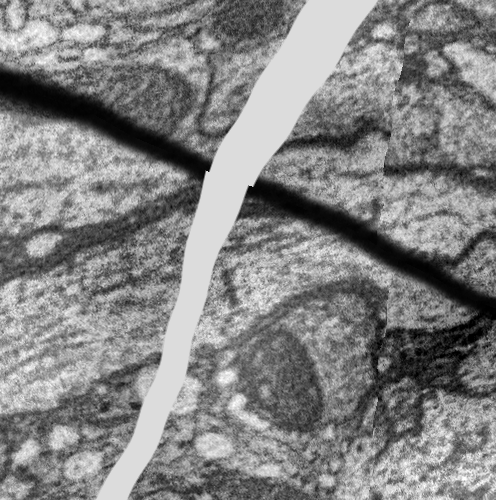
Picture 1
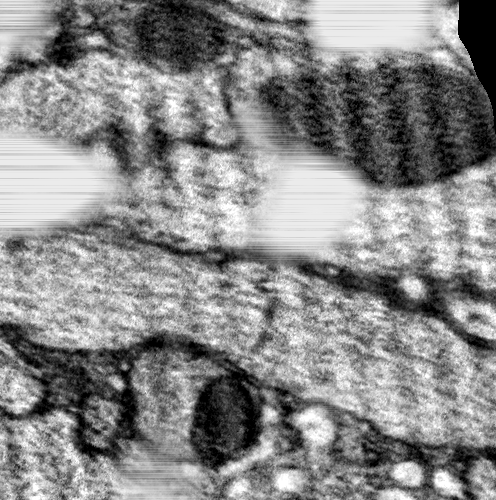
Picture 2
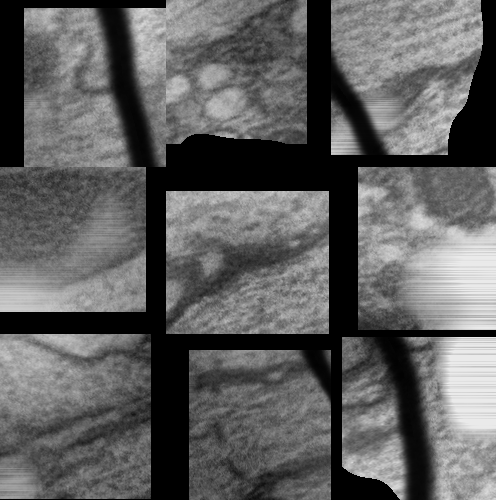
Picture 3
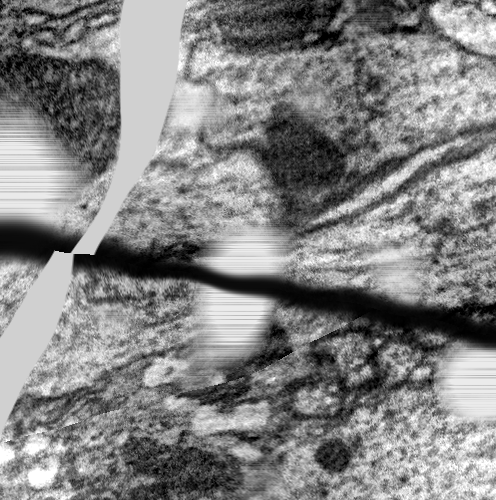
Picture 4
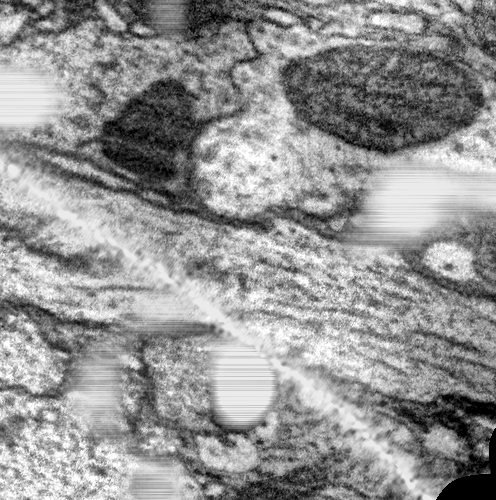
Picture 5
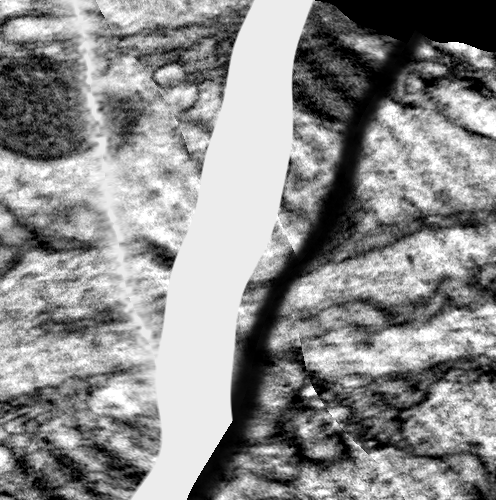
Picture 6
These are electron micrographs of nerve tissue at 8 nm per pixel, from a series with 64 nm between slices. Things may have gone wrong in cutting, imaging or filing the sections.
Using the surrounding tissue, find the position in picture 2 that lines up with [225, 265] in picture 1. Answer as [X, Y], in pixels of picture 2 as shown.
[269, 306]

